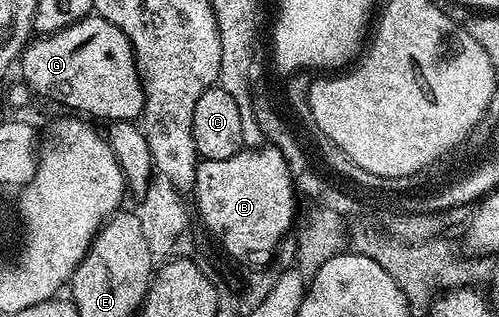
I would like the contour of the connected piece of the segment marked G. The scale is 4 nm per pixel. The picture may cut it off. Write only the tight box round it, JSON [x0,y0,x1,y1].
[21,16,143,123]

